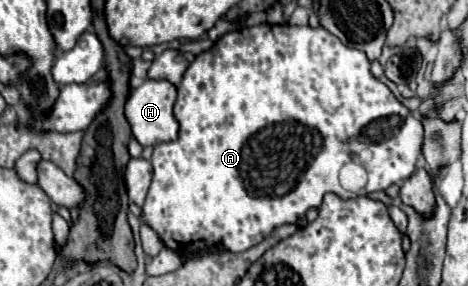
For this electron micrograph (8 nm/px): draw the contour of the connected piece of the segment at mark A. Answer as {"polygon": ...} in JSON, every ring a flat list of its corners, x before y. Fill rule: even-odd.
{"polygon":[[254,25,244,27,238,31,230,31,222,35,212,49,196,55,196,59,190,63,190,67,184,73,182,83,178,85,178,101,174,105,174,115,180,123,180,137,170,143,160,143,154,147,152,153,152,167,154,167,154,179,146,197,146,203,142,207,142,223,148,223,164,241,166,247,176,251,180,257,192,257,206,247,224,241,224,247,238,253,246,251,254,245,258,245,274,227,280,227,284,223,296,223,306,215,310,207,320,207,322,197,326,193,336,193,342,199,356,197,356,193,350,193,342,189,338,181,338,171,346,163,360,163,368,171,368,183,364,187,364,193,372,191,384,191,390,185,398,181,406,181,414,171,418,157,422,155,422,121,414,117,396,97,394,93,370,73,370,61,368,57,358,51,346,47,338,37,330,35,322,27,294,27,294,25]]}

